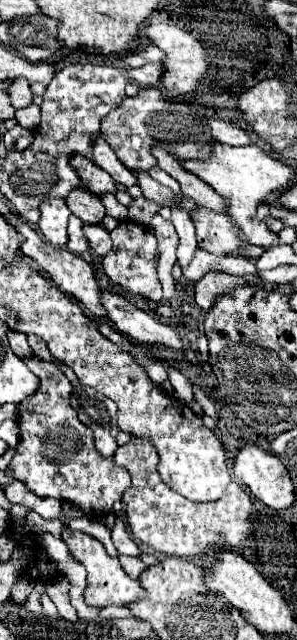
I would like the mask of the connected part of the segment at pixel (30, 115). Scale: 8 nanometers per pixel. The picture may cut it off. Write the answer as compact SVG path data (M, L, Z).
M32 104L32 106L24 108L24 110L18 110L16 120L18 120L18 124L34 130L40 124L40 106Z

